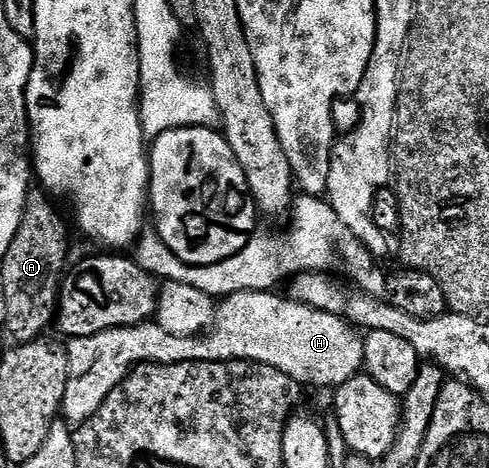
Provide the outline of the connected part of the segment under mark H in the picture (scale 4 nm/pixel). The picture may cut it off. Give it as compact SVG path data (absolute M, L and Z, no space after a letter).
M241 291L226 296L218 304L213 326L200 335L178 335L161 329L157 321L138 323L132 327L114 327L89 337L71 339L67 349L67 384L63 397L62 418L68 424L78 425L87 422L99 412L105 397L121 385L121 381L131 374L141 363L184 363L185 361L213 361L226 363L229 359L248 359L251 363L264 363L301 385L310 381L315 387L338 389L345 381L364 370L363 339L354 326L342 315L323 312L299 303L290 297L282 299L275 291Z

